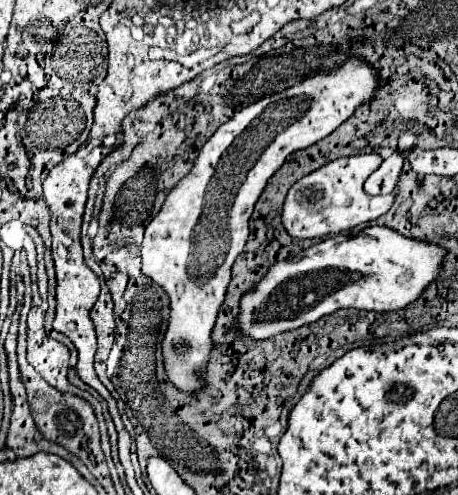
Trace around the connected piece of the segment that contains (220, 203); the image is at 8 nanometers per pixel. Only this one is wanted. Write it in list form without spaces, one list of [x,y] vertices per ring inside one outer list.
[[[347,56],[335,68],[245,106],[217,128],[197,154],[191,172],[167,194],[159,214],[145,228],[141,272],[169,296],[169,326],[161,350],[167,378],[177,390],[195,394],[205,388],[203,372],[213,350],[211,330],[231,282],[231,266],[249,238],[249,218],[265,182],[291,152],[323,140],[351,118],[383,82],[371,62]]]

